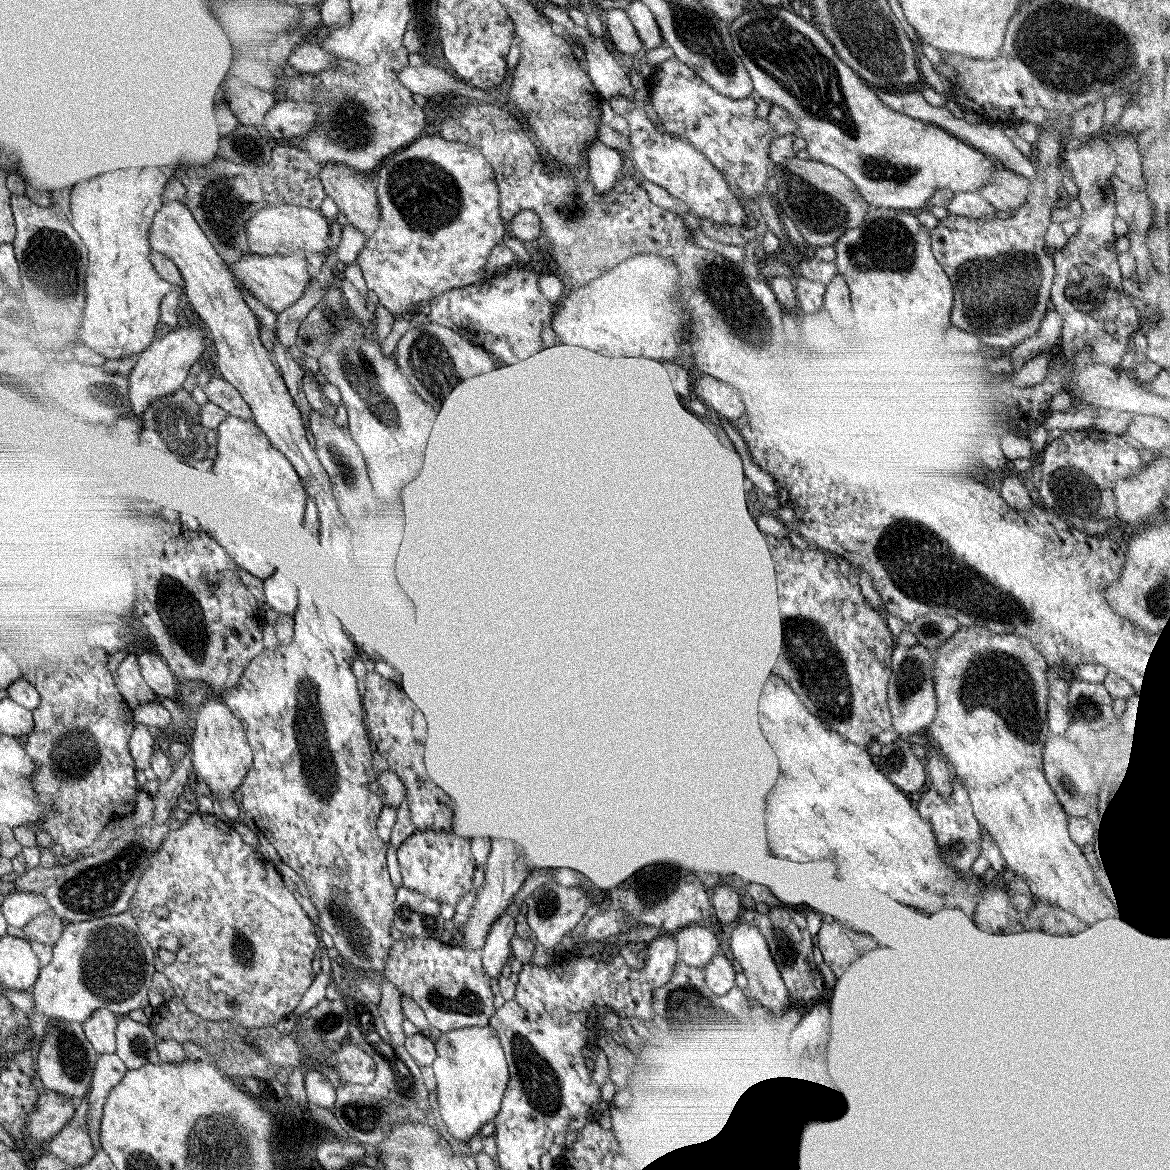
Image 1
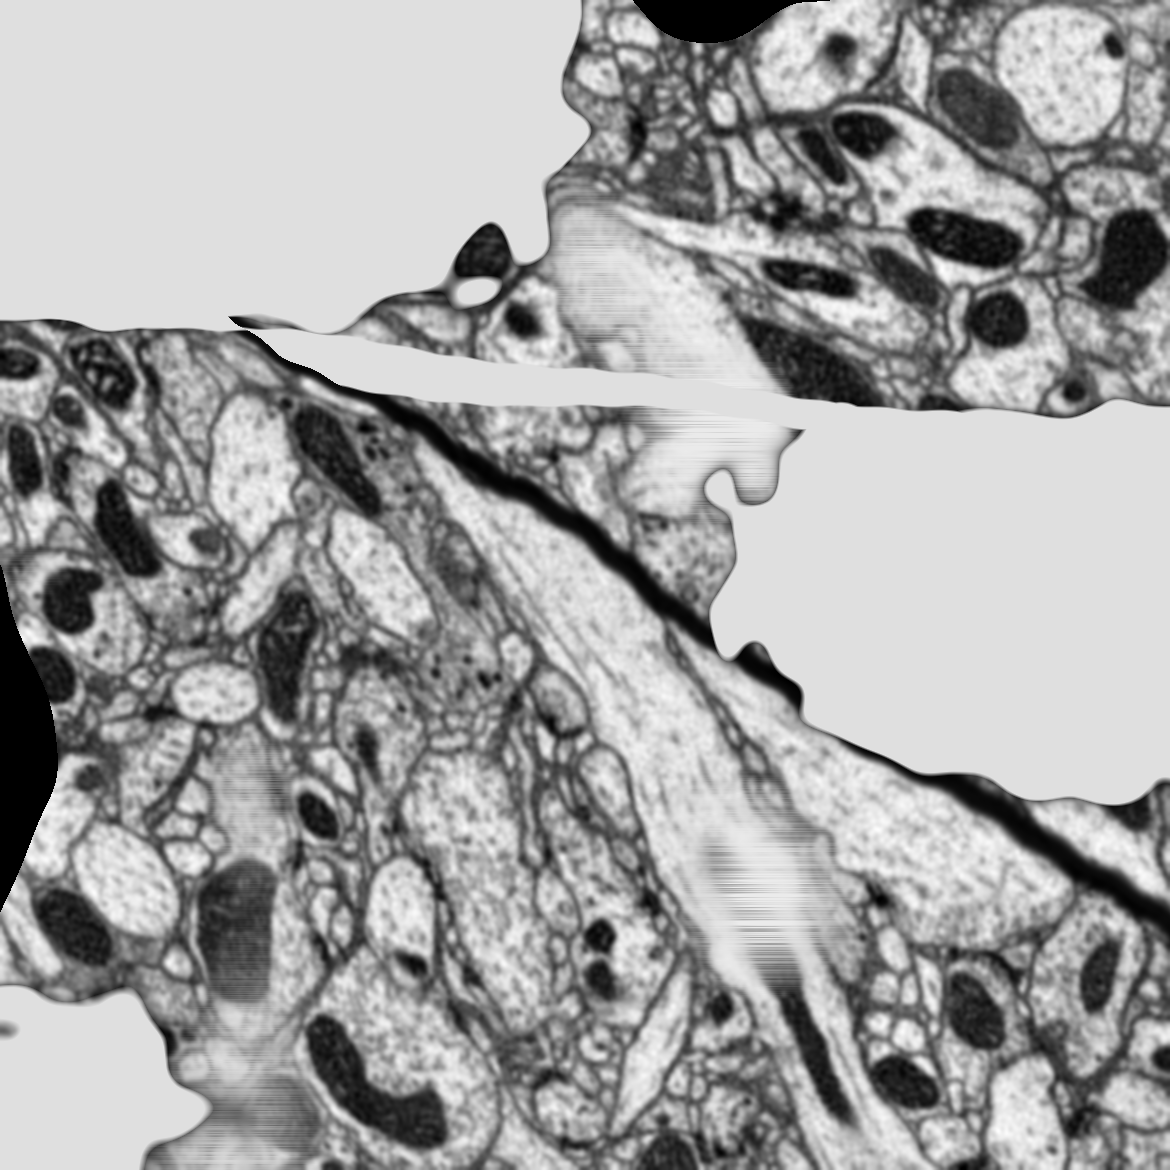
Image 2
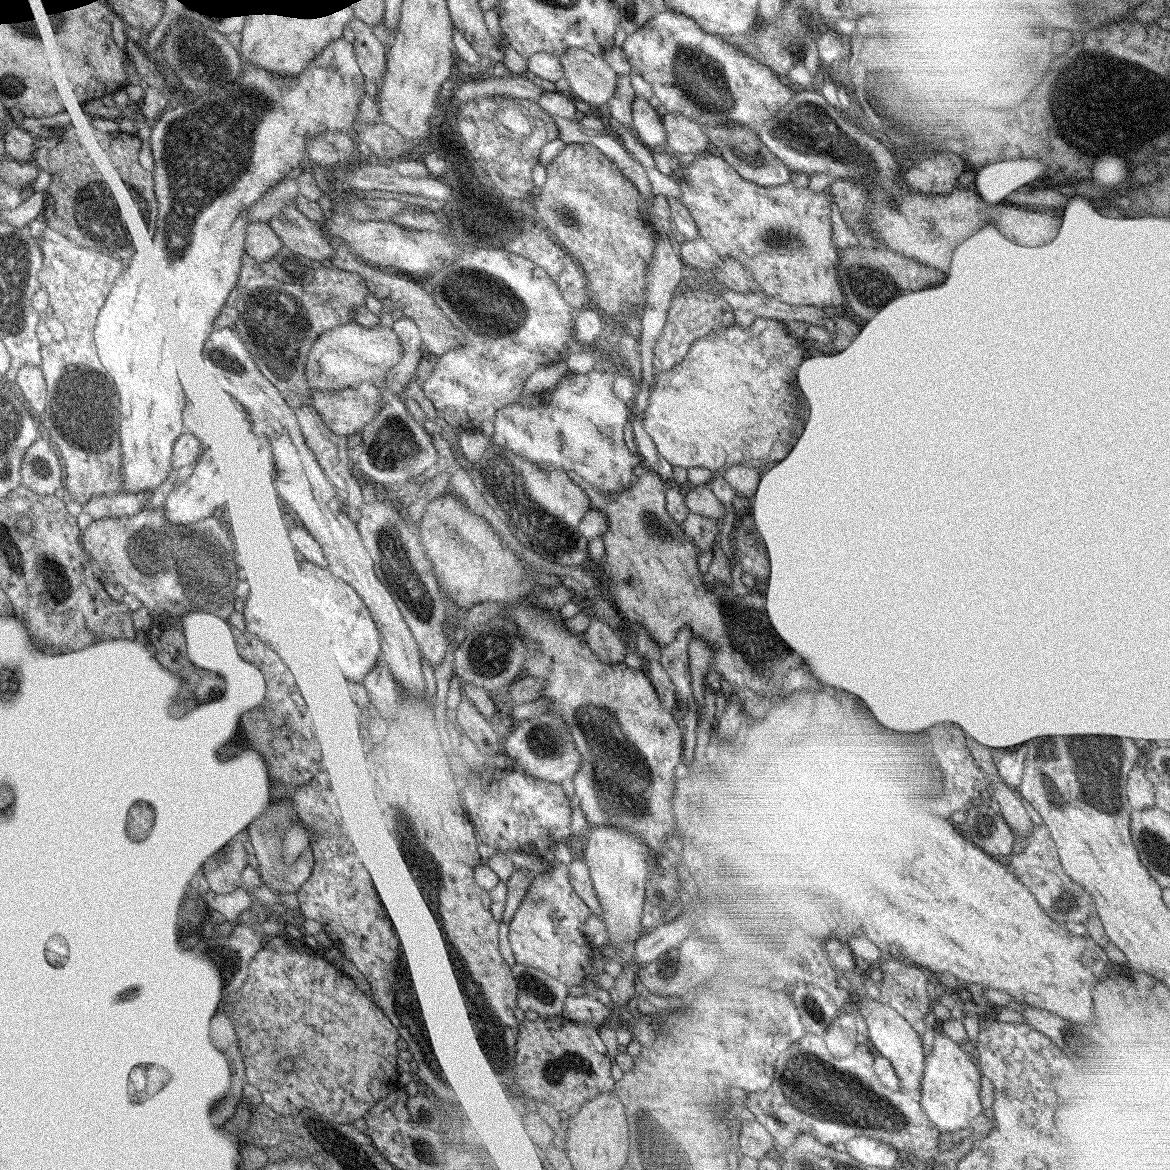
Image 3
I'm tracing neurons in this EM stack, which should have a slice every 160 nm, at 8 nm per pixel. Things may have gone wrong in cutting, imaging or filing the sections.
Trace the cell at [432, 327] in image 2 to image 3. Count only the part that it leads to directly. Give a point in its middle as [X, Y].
[399, 294]

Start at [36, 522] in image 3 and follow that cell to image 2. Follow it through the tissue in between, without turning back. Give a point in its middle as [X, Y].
[174, 596]

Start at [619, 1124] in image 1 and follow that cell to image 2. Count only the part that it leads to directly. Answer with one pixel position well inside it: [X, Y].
[798, 1169]

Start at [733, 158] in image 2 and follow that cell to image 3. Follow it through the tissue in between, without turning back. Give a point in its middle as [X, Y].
[646, 121]

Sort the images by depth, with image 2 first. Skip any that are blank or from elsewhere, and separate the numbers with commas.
2, 1, 3

